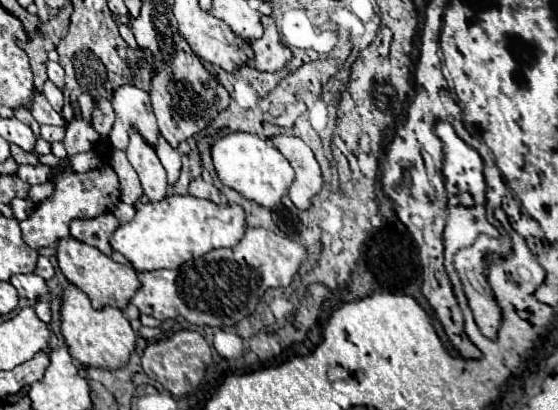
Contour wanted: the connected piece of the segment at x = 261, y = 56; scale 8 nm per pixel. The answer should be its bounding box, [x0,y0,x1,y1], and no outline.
[248,16,292,72]

